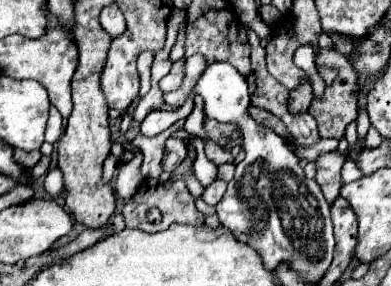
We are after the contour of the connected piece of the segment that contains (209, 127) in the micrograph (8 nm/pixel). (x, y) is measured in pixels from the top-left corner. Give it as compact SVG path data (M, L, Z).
M204 116L204 136L206 136L206 140L212 140L218 146L224 148L230 142L232 132L236 132L234 124L222 124L222 122L216 122L216 120L210 120L210 118Z

